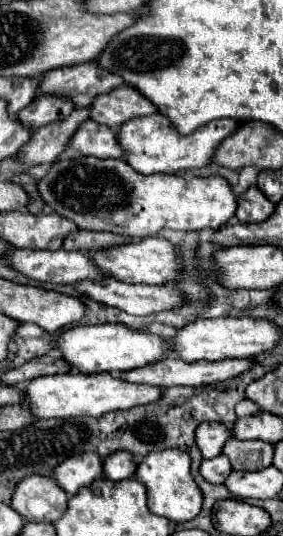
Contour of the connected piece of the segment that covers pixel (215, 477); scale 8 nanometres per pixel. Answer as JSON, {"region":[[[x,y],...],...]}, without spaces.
{"region":[[[217,455],[213,459],[207,459],[199,467],[199,473],[203,475],[203,479],[207,483],[213,483],[213,485],[223,483],[225,477],[229,475],[229,471],[231,471],[231,465],[229,465],[229,459],[225,455]]]}

